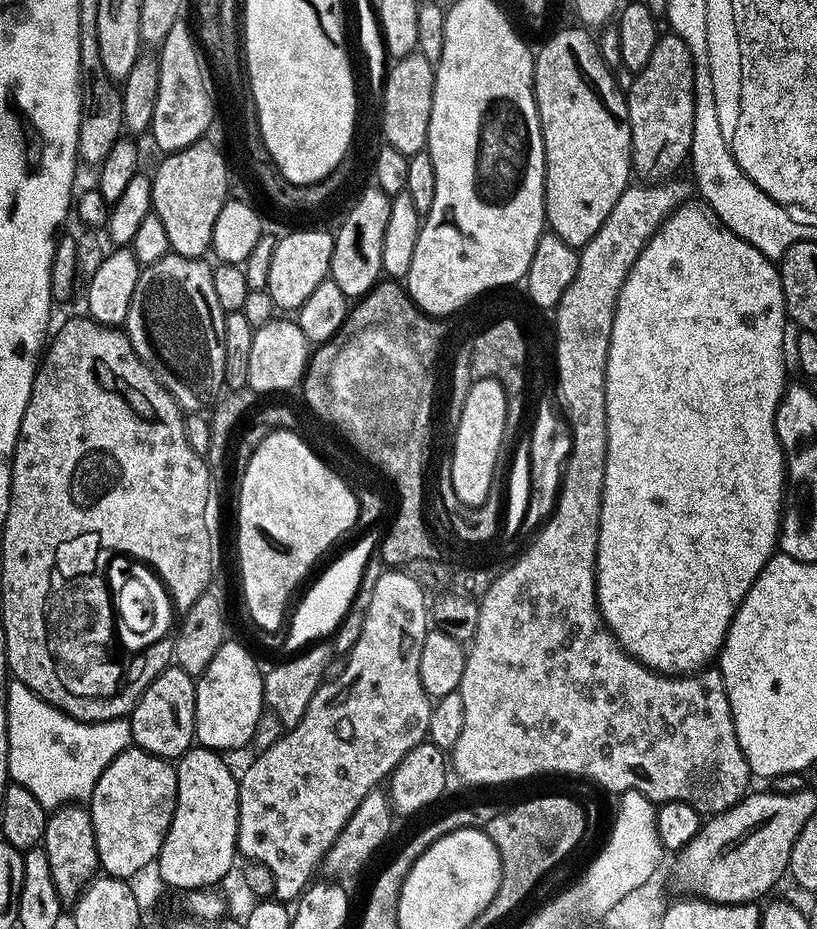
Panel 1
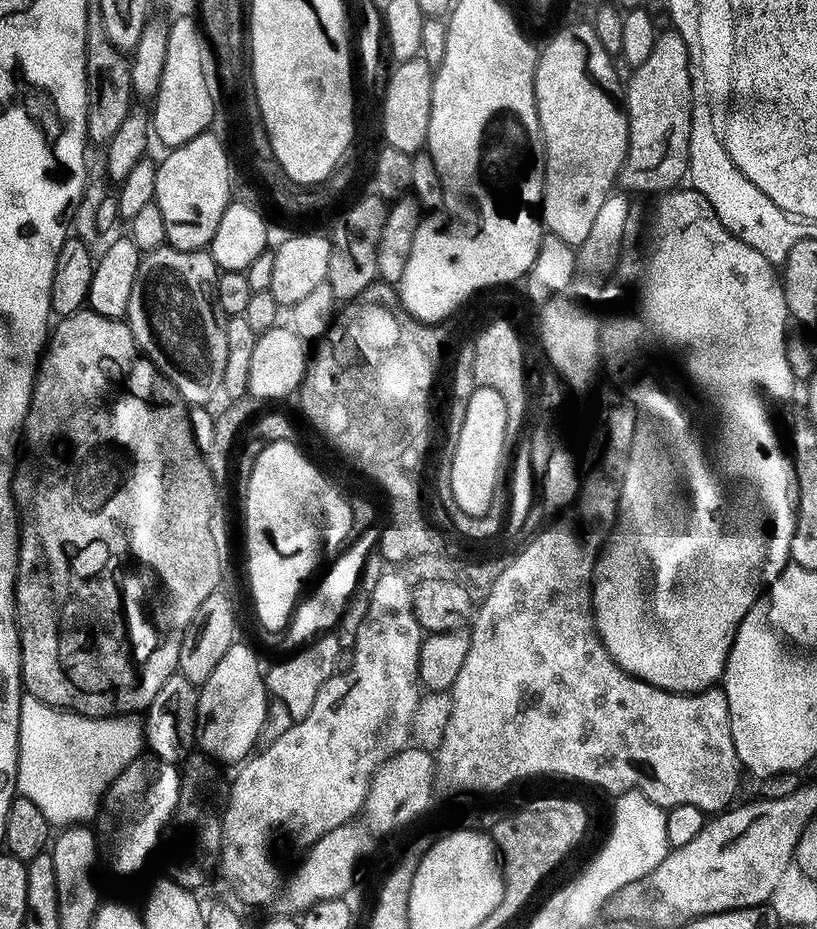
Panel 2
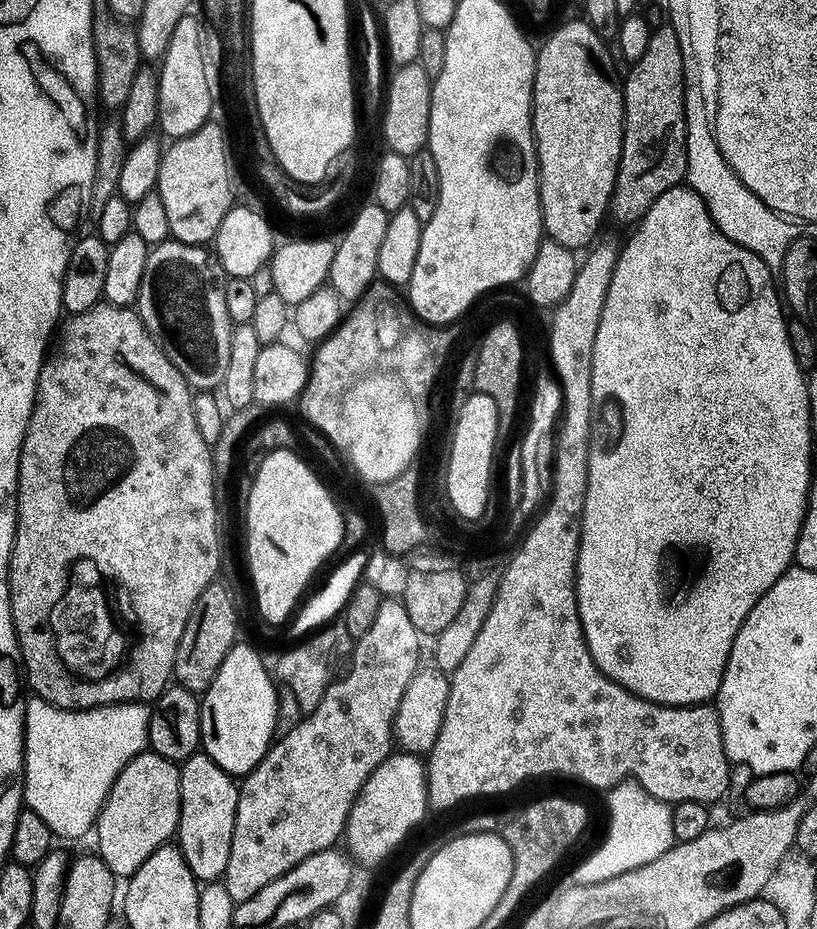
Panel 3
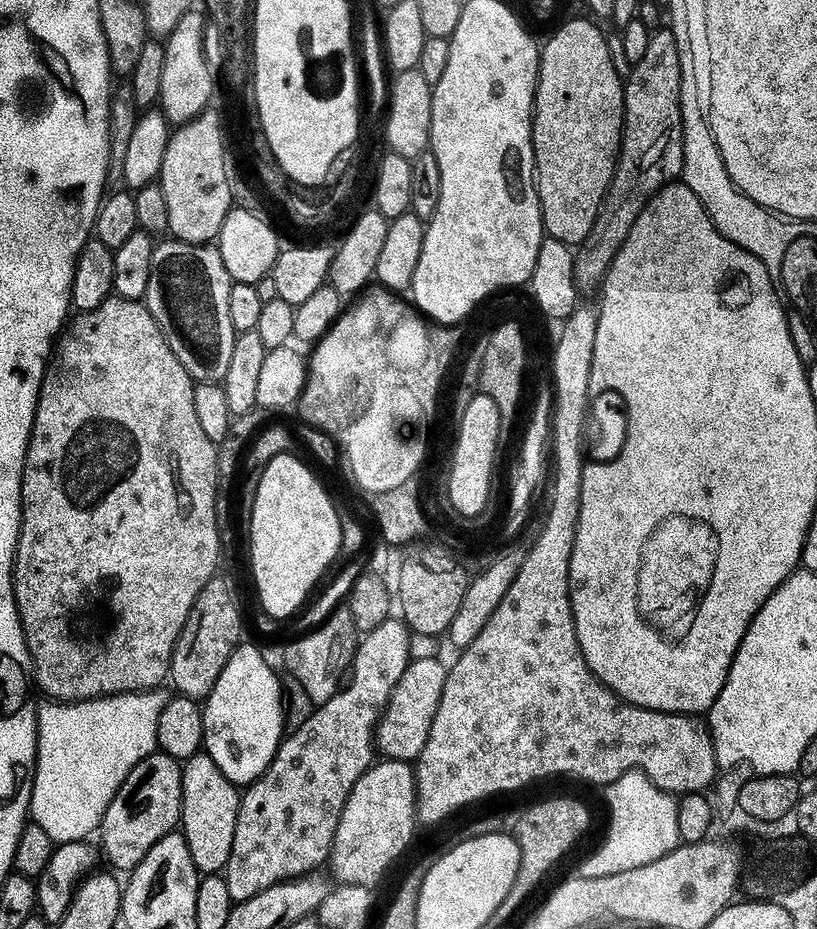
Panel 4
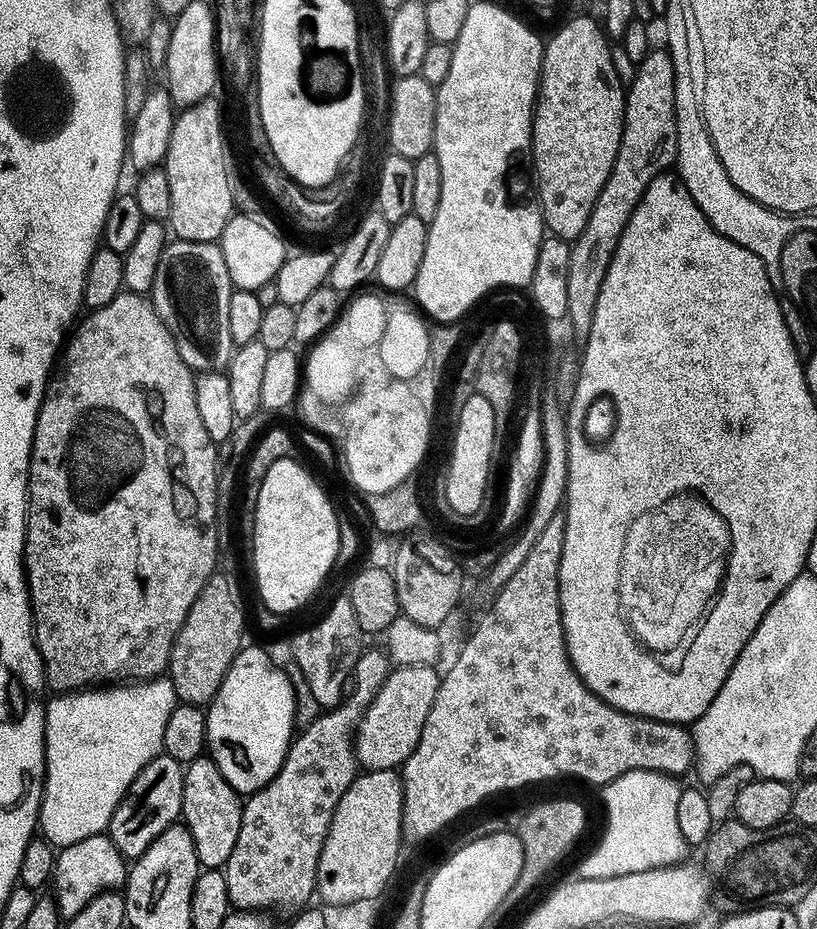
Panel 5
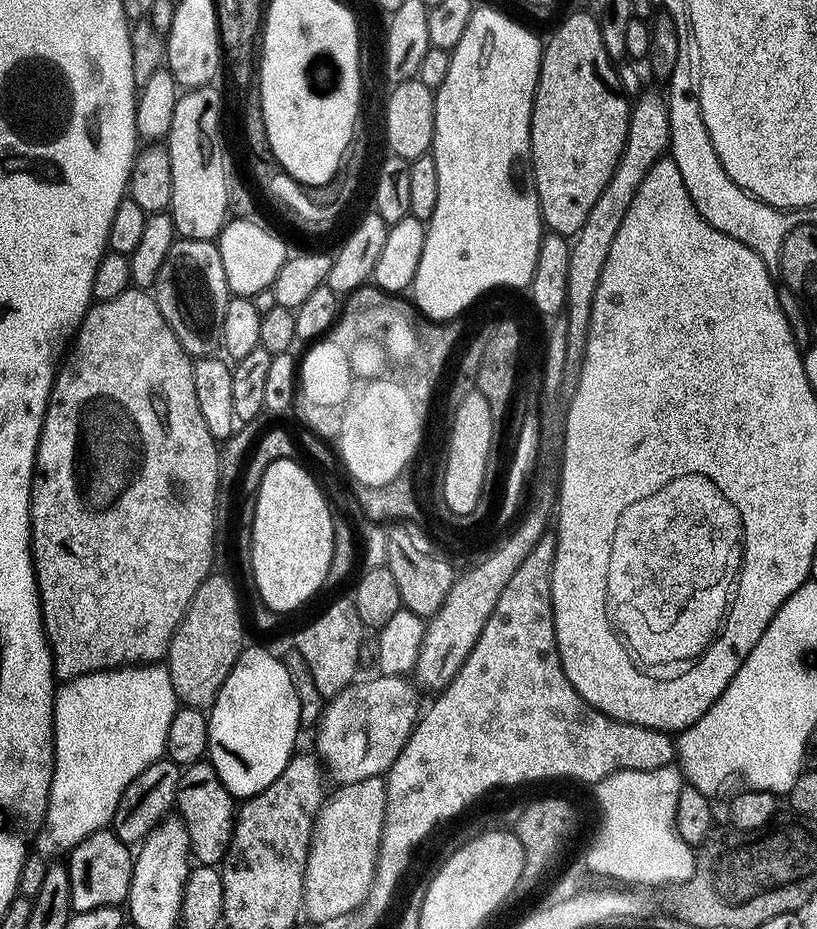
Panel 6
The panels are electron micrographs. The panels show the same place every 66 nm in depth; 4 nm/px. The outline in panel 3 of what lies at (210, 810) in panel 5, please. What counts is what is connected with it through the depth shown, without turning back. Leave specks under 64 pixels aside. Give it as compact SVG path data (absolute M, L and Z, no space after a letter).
M203 751L183 761L179 770L180 825L176 828L175 839L195 880L219 881L226 870L226 862L230 862L230 842L234 838L234 818L240 793L237 781Z

